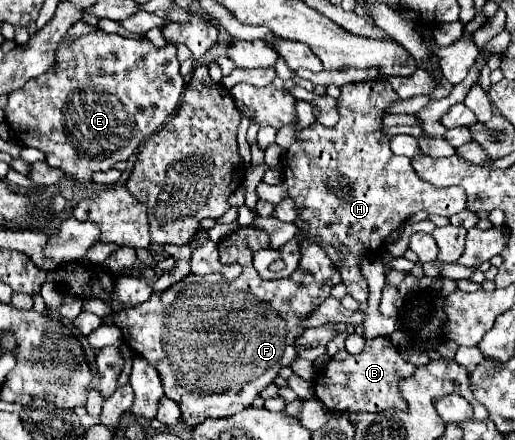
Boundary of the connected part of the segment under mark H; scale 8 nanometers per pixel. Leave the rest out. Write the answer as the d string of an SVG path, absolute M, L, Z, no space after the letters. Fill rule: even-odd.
M369 79L359 83L347 83L341 87L341 95L337 97L337 111L339 123L335 127L323 127L317 121L307 129L297 131L293 137L291 147L283 157L283 183L281 185L268 185L262 181L257 186L257 196L273 205L279 205L283 199L293 199L297 207L295 225L301 229L293 239L289 239L281 249L261 249L253 255L255 269L263 279L283 279L297 269L297 259L301 251L301 241L319 237L321 241L331 243L341 253L341 263L337 265L341 273L341 283L347 287L347 293L363 303L367 301L367 281L361 277L361 259L377 255L385 247L385 239L397 231L413 213L427 211L431 215L451 217L465 209L465 193L461 187L447 187L437 189L431 183L425 183L411 167L409 157L395 157L389 149L389 137L383 135L381 117L385 115L383 109L397 101L397 93L391 89L387 79Z

